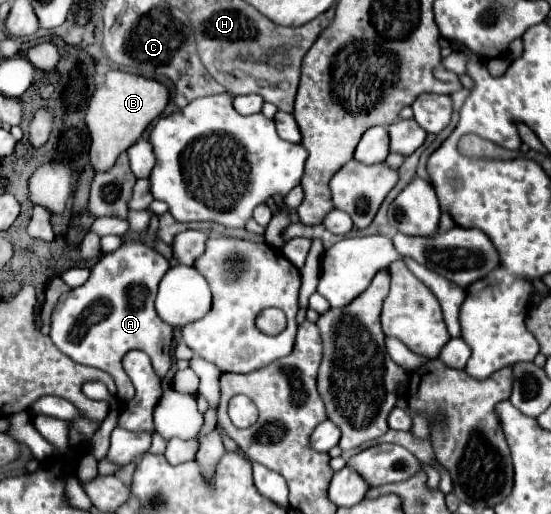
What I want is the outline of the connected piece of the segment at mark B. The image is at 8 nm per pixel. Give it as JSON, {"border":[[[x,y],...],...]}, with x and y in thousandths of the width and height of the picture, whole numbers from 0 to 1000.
{"border":[[[198,138],[191,161],[169,181],[162,212],[158,212],[158,247],[165,259],[165,321],[172,333],[201,329],[212,305],[230,294],[249,270],[256,270],[260,255],[281,235],[307,200],[307,173],[303,165],[267,154],[241,142],[223,138]]]}

